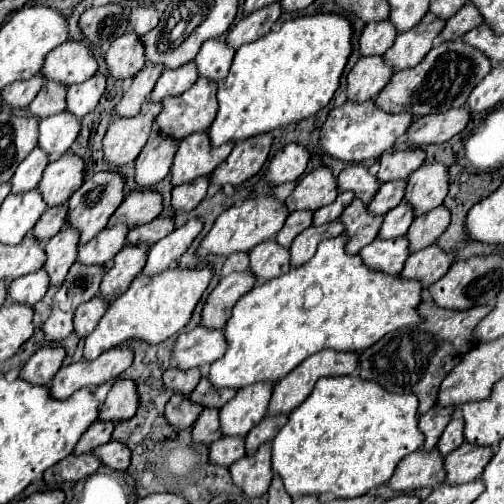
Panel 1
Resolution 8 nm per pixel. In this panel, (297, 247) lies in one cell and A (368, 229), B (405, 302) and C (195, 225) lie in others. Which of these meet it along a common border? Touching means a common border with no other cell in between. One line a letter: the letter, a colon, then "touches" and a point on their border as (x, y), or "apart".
A: touches (342, 225)
B: touches (316, 250)
C: apart

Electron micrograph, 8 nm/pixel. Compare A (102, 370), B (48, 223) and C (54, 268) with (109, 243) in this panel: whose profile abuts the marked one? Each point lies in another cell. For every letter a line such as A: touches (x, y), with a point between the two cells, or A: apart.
A: apart
B: apart
C: touches (76, 253)

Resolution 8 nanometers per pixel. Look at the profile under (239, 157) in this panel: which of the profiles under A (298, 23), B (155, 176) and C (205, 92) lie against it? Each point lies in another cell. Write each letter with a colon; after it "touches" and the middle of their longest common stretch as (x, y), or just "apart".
A: touches (252, 137)
B: apart
C: apart

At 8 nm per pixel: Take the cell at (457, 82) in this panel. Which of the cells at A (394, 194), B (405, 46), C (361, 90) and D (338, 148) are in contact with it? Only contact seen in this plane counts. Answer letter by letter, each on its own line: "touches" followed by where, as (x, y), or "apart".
A: apart
B: touches (416, 64)
C: touches (384, 86)
D: touches (392, 113)

